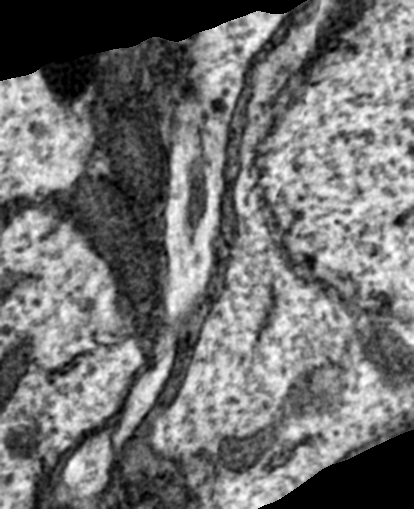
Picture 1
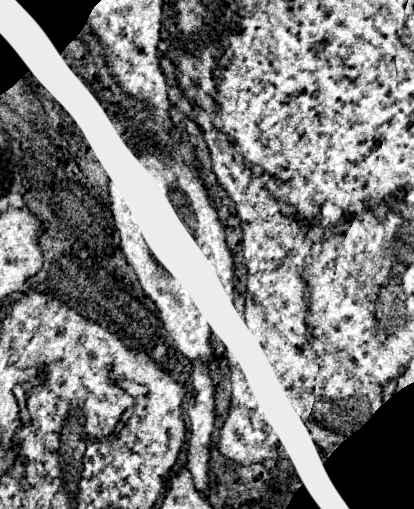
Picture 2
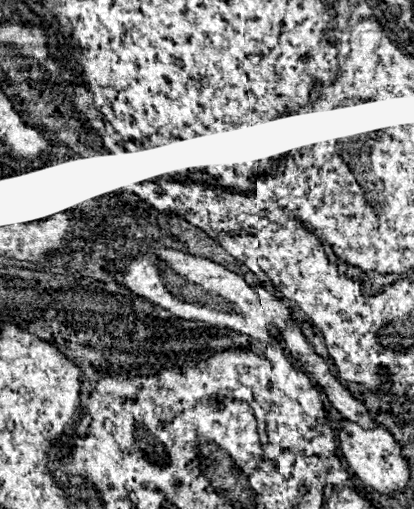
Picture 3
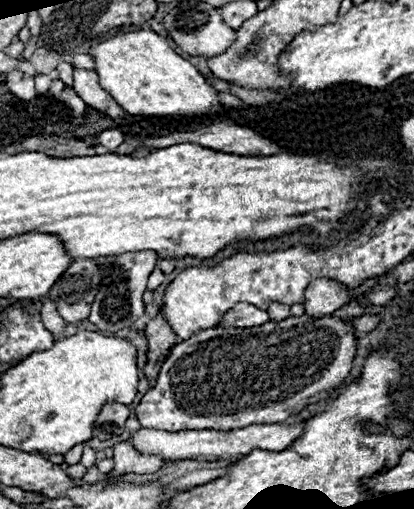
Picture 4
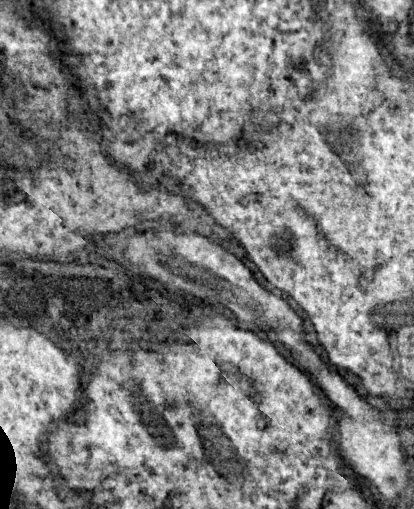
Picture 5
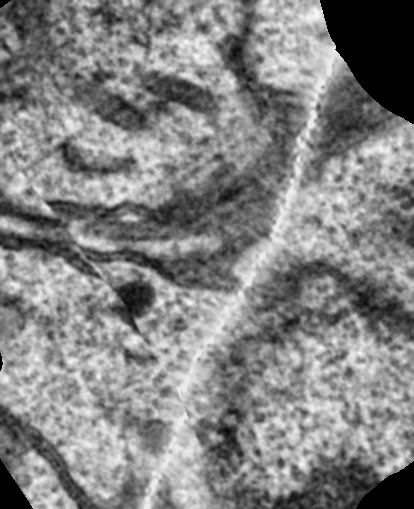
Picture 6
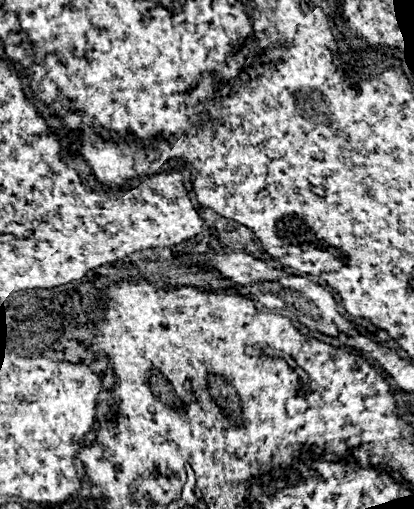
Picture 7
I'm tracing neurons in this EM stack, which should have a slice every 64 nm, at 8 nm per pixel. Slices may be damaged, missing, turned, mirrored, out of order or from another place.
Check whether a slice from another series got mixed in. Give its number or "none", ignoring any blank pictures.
4

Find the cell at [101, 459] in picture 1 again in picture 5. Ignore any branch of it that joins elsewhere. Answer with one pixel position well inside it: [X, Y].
[373, 449]

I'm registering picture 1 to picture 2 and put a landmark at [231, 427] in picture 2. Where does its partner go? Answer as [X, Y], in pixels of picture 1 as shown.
[165, 417]

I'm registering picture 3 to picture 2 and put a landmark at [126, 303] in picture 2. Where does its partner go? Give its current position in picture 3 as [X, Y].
[174, 339]

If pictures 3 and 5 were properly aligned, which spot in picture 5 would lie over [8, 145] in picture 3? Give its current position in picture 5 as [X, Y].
[7, 156]

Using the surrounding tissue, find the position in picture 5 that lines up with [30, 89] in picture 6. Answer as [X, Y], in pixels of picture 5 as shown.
[266, 490]

